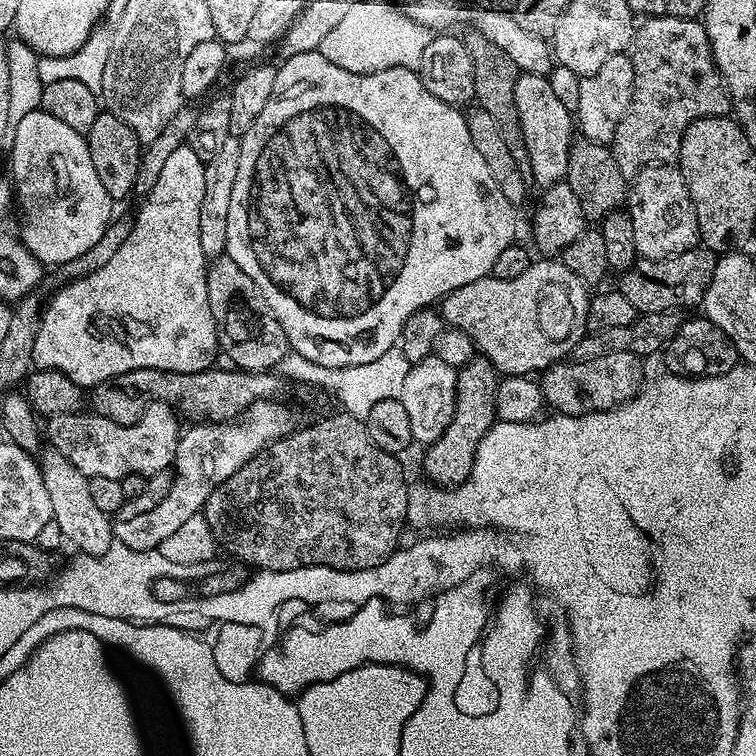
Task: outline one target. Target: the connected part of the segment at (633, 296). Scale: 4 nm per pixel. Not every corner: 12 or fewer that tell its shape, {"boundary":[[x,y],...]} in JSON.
{"boundary":[[717,253],[637,259],[618,290],[637,313],[701,303]]}

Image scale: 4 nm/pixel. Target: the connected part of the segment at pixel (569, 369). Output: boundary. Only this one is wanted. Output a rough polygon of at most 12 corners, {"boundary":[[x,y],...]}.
{"boundary":[[641,357],[565,358],[538,383],[549,409],[617,408],[642,387]]}

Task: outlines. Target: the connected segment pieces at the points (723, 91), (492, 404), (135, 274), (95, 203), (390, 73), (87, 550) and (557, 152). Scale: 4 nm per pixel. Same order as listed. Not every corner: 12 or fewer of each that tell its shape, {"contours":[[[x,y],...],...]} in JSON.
{"contours":[[[649,16],[610,145],[626,178],[672,164],[734,101],[699,19]],[[476,354],[456,373],[450,426],[424,472],[455,486],[497,423],[498,373]],[[185,142],[126,242],[43,309],[33,365],[91,390],[217,363]],[[37,110],[18,124],[18,238],[45,266],[112,223],[85,133]],[[276,68],[227,259],[291,351],[397,347],[517,239],[415,71]],[[51,446],[38,463],[52,519],[83,555],[115,541],[88,476]],[[547,75],[514,82],[531,179],[541,189],[568,174],[574,116]]]}

